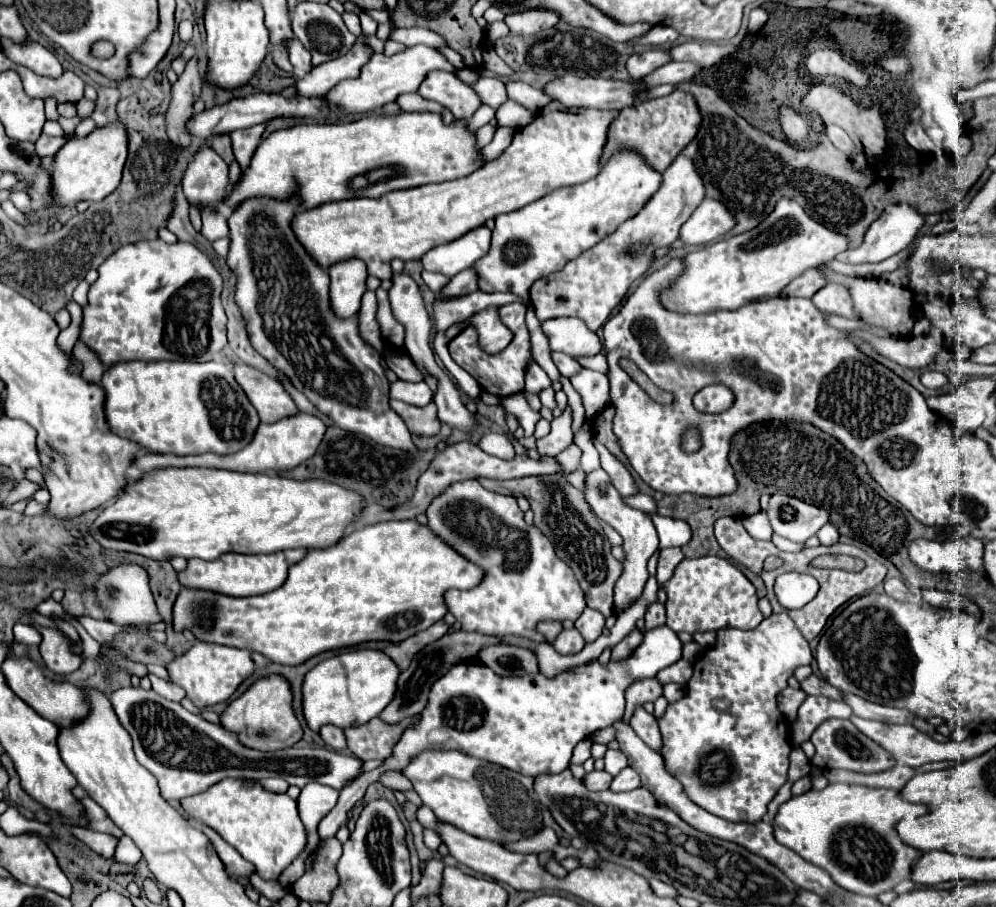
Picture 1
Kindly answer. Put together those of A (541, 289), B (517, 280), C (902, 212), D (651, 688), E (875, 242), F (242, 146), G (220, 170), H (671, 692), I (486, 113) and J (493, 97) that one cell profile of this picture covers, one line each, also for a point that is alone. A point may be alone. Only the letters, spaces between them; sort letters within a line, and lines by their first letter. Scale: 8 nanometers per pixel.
A
B
C E
D
F
G
H
I
J

